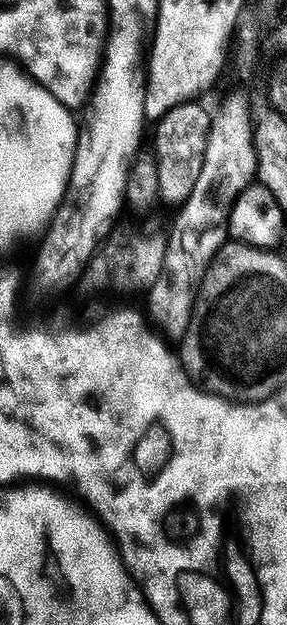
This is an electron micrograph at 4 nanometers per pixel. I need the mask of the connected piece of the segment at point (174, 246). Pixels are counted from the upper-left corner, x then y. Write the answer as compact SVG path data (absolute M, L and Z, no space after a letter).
M230 95L213 112L200 174L168 229L161 273L148 289L147 312L152 319L154 317L153 322L160 329L162 327L161 332L174 341L181 340L187 329L198 282L201 282L215 253L227 240L230 205L244 188L250 186L257 174L254 122L249 104L247 96L245 99L242 95Z

